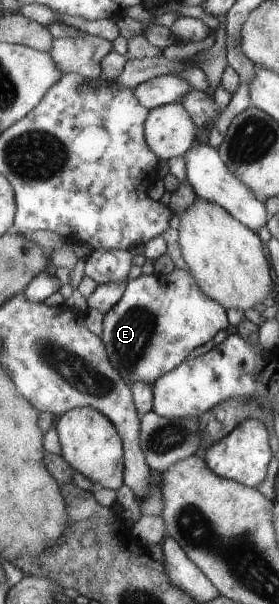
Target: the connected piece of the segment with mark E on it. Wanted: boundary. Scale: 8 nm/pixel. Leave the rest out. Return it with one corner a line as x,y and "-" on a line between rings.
177,268
168,275
153,273
128,280
122,299
104,316
102,340
106,345
111,363
121,373
121,377
129,387
136,382
152,386
163,375
186,362
187,356
193,349
201,348
201,345
213,339
219,331
228,329
227,315
222,305
211,300
202,288
199,288
198,281
189,272

